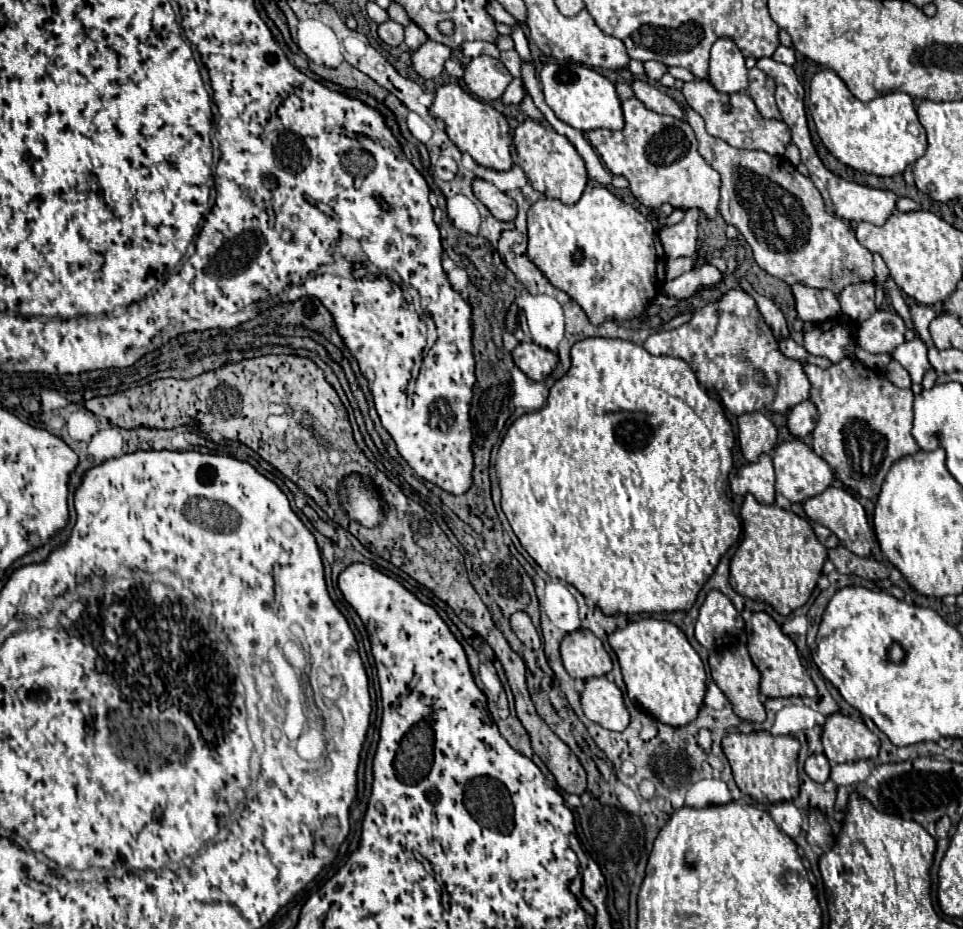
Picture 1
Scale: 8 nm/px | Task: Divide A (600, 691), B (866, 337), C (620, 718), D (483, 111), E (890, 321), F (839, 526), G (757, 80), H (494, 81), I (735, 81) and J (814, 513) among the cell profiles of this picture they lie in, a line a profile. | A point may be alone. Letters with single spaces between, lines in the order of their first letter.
A C
B E
D
F J
G
H
I

